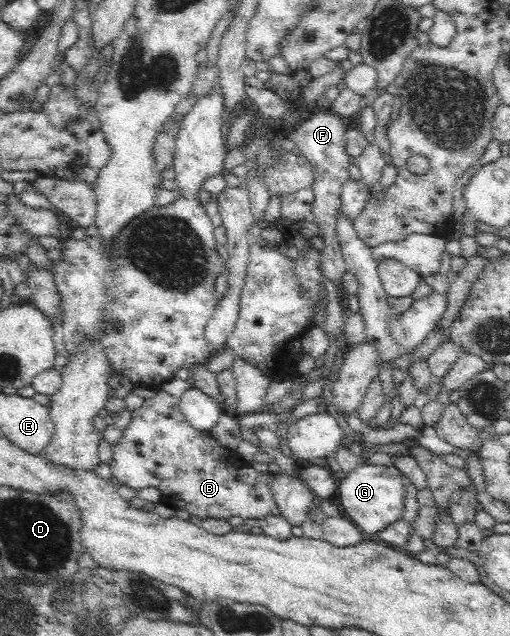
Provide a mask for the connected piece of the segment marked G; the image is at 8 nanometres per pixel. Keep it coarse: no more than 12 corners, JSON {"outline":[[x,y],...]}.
{"outline":[[357,465],[336,494],[353,524],[377,534],[402,518],[395,467]]}

